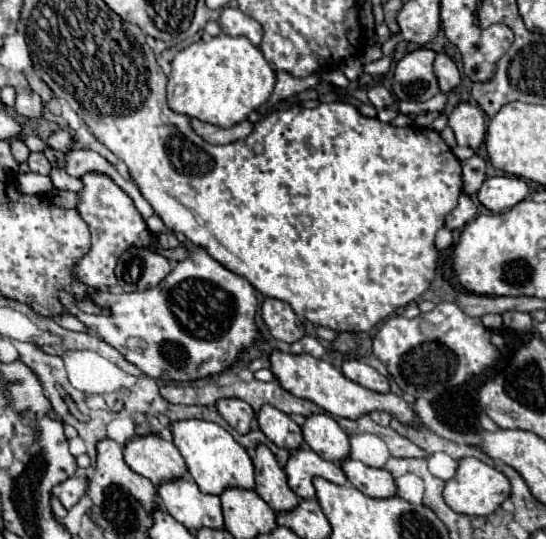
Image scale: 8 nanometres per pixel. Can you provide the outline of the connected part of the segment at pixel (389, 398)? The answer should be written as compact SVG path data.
M273 350L269 354L269 370L275 374L279 384L283 384L283 388L287 388L287 392L291 392L293 396L315 402L317 406L321 406L325 412L329 412L333 416L343 416L343 418L355 420L355 416L363 416L373 410L387 410L387 412L395 414L395 418L405 424L415 420L413 418L413 404L409 404L407 400L403 400L391 392L379 394L379 392L367 390L367 388L347 380L341 374L341 370L337 370L329 362L325 362L321 358L313 358L311 354L291 354L291 352Z

